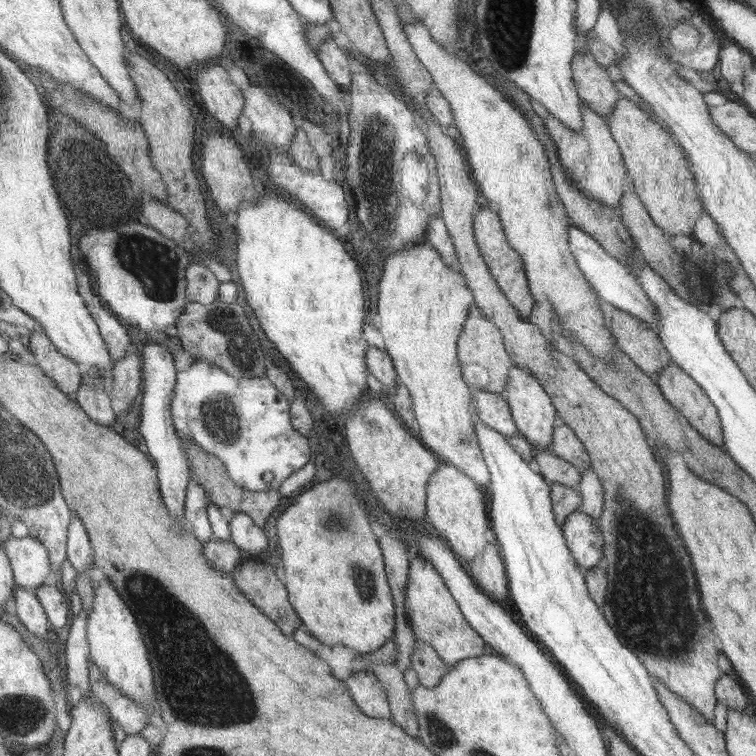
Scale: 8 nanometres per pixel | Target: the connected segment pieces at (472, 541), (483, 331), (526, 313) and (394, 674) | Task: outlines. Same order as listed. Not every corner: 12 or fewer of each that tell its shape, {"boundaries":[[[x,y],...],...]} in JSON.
{"boundaries":[[[453,464],[429,478],[427,520],[459,562],[489,546],[485,492]],[[471,308],[459,354],[465,380],[505,394],[513,354],[501,328]],[[501,214],[475,216],[475,234],[495,280],[529,322],[533,292]],[[369,664],[389,690],[393,722],[421,740],[419,712],[403,670]]]}

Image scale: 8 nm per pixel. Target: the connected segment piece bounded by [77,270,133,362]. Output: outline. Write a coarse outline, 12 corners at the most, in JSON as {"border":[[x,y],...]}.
{"border":[[77,270],[81,298],[105,336],[111,358],[125,360],[133,340],[119,316]]}

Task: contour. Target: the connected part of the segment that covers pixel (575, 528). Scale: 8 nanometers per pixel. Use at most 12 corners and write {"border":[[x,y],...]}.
{"border":[[573,512],[561,532],[573,562],[603,566],[605,540],[593,518]]}

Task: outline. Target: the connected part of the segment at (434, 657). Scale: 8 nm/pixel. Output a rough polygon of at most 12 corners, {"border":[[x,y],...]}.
{"border":[[419,640],[411,654],[419,686],[435,688],[451,664]]}

